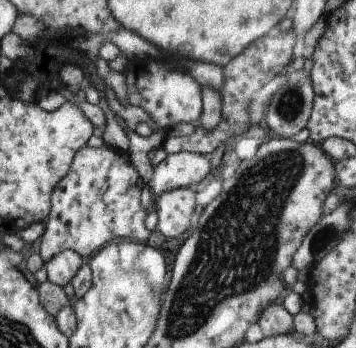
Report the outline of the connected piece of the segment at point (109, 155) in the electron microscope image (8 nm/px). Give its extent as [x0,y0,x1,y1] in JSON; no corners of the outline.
[34,145,154,263]

